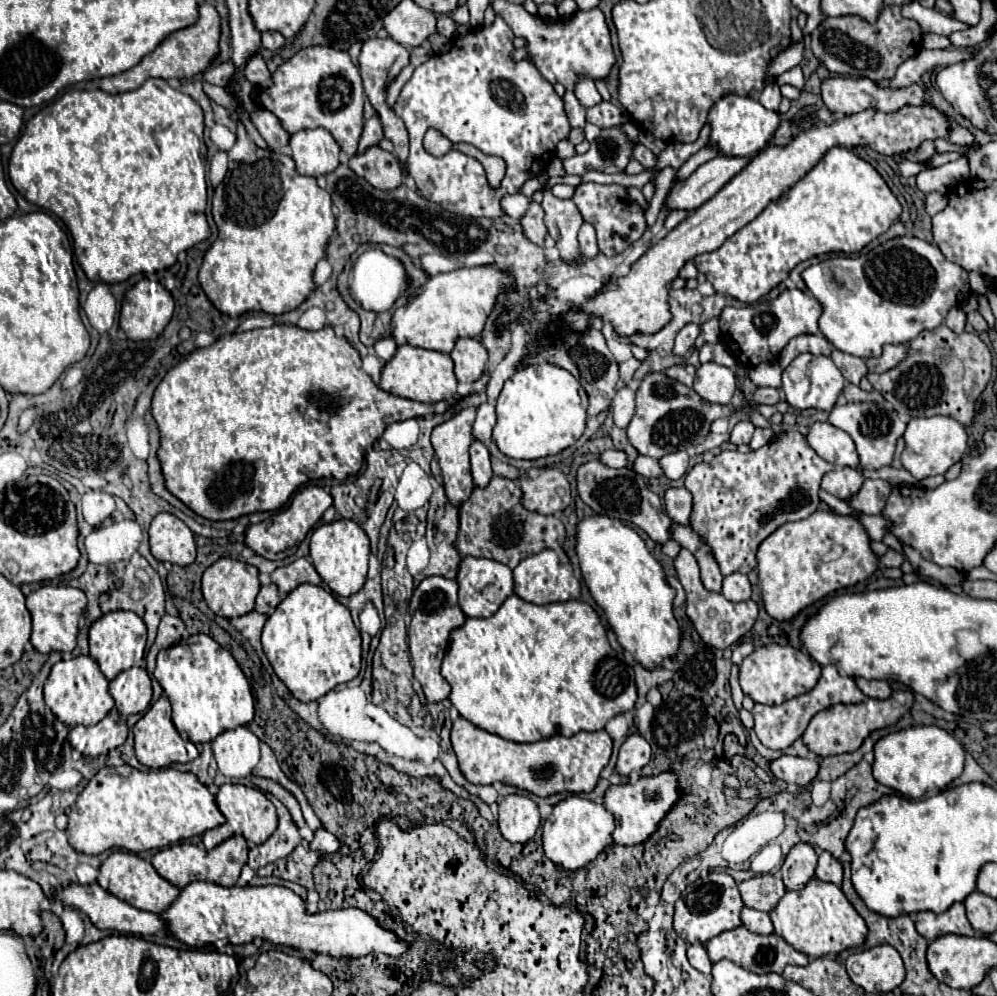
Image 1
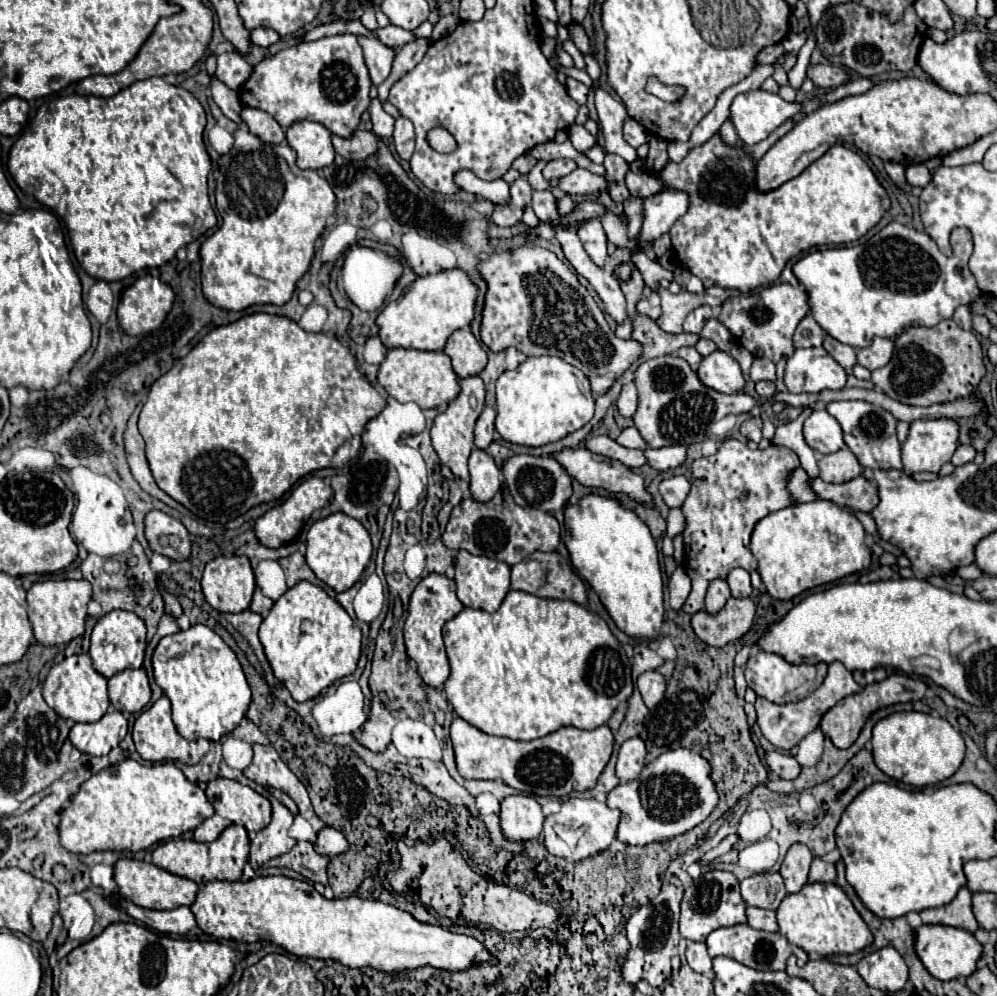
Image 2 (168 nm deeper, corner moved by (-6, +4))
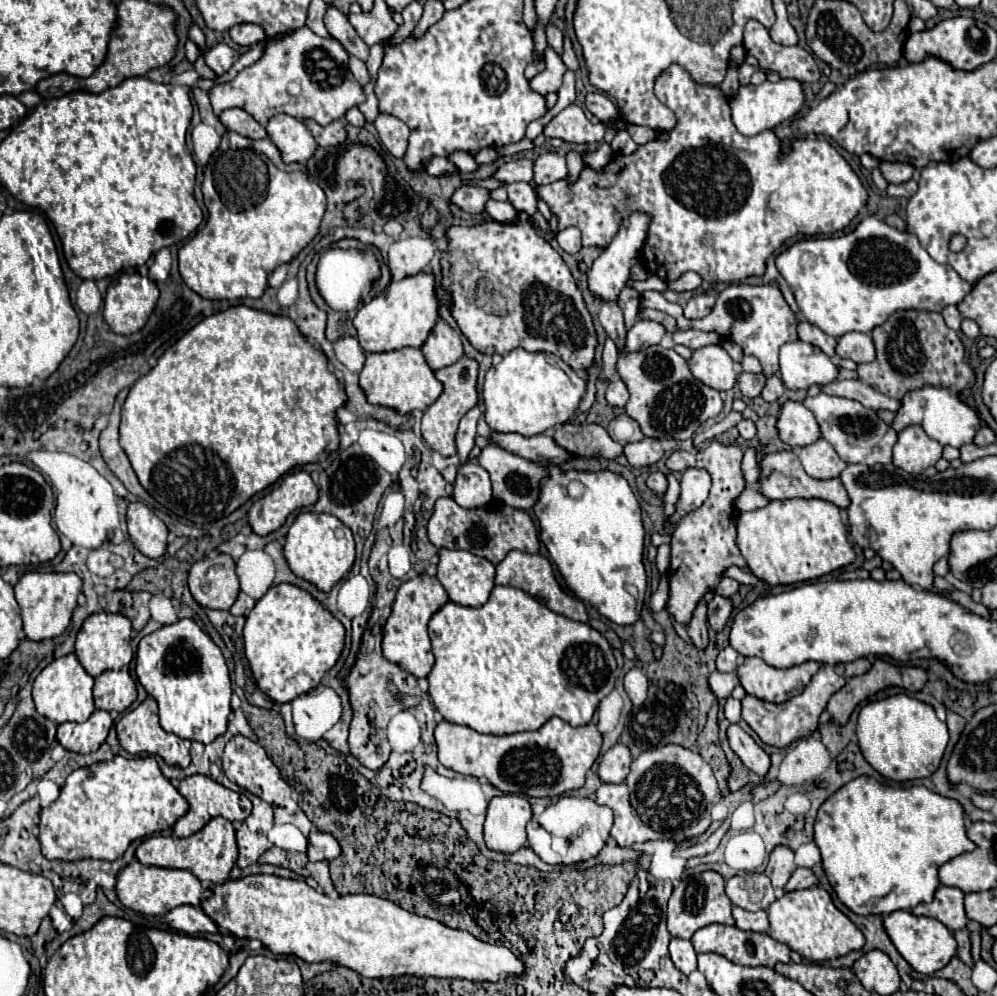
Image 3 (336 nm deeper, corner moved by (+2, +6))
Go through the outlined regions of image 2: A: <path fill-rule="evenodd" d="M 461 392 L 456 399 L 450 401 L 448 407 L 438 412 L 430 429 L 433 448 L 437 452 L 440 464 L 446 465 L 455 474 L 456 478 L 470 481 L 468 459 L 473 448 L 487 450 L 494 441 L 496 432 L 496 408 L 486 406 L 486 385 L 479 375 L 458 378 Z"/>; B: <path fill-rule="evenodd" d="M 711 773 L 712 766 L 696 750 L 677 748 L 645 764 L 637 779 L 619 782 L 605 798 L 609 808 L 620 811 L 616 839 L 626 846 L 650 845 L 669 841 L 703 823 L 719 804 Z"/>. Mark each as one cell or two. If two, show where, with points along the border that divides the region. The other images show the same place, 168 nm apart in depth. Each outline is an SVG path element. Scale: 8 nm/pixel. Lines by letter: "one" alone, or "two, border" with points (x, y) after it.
A: two, border (485, 405), (473, 427), (474, 447)
B: one

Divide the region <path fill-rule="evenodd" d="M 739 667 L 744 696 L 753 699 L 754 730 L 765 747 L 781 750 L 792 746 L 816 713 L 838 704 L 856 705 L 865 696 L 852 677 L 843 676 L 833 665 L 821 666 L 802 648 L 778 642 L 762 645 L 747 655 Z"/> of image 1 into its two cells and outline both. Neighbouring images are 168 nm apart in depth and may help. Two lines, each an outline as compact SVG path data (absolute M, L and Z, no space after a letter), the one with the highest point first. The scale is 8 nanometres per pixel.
M778 642L762 645L747 655L739 667L739 682L744 696L749 696L754 703L760 705L782 705L785 701L803 695L815 687L819 676L821 675L822 666L808 655L808 652L802 648L795 648L792 645Z
M825 665L822 666L821 675L811 691L793 697L782 705L770 706L756 703L750 712L754 717L754 730L759 741L769 749L781 750L792 746L797 738L802 738L809 720L822 709L838 704L856 705L863 702L865 696L852 677L841 675L833 665Z

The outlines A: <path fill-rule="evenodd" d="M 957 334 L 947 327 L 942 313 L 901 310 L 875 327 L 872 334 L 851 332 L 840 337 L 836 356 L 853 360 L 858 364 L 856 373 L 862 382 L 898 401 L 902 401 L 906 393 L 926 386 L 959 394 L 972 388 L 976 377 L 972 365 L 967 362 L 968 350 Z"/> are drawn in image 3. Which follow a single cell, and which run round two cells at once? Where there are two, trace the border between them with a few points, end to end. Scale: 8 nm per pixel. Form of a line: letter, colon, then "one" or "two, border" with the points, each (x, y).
A: two, border (872, 334), (875, 357), (870, 362), (858, 365)

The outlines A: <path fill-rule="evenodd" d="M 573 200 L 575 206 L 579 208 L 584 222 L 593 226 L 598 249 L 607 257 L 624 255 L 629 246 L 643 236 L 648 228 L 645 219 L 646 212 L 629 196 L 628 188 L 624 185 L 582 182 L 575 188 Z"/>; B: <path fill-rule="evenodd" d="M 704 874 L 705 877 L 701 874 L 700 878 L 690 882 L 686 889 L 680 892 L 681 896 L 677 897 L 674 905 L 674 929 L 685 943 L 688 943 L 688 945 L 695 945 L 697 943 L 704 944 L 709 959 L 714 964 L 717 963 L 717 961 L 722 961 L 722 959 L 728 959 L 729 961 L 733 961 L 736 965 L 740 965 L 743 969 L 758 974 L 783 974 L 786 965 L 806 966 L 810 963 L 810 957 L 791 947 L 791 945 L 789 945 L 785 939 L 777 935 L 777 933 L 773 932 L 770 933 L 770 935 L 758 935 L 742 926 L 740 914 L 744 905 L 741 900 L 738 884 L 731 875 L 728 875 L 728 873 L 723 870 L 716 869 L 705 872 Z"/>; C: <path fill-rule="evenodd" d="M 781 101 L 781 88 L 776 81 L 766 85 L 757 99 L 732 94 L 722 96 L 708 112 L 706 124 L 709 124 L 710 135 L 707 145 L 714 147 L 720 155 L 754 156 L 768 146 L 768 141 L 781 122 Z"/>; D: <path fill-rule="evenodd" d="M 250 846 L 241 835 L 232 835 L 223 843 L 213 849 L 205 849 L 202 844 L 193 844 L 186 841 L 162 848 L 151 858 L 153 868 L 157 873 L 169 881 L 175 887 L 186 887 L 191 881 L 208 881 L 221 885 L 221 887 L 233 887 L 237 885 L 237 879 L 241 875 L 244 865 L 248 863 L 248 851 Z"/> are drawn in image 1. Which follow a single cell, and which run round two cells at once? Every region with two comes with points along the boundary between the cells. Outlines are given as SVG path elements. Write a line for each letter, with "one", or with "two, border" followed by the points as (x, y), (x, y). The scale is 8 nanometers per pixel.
A: one
B: two, border (741, 926), (723, 930), (704, 944)
C: two, border (756, 99), (766, 108), (778, 112)
D: one

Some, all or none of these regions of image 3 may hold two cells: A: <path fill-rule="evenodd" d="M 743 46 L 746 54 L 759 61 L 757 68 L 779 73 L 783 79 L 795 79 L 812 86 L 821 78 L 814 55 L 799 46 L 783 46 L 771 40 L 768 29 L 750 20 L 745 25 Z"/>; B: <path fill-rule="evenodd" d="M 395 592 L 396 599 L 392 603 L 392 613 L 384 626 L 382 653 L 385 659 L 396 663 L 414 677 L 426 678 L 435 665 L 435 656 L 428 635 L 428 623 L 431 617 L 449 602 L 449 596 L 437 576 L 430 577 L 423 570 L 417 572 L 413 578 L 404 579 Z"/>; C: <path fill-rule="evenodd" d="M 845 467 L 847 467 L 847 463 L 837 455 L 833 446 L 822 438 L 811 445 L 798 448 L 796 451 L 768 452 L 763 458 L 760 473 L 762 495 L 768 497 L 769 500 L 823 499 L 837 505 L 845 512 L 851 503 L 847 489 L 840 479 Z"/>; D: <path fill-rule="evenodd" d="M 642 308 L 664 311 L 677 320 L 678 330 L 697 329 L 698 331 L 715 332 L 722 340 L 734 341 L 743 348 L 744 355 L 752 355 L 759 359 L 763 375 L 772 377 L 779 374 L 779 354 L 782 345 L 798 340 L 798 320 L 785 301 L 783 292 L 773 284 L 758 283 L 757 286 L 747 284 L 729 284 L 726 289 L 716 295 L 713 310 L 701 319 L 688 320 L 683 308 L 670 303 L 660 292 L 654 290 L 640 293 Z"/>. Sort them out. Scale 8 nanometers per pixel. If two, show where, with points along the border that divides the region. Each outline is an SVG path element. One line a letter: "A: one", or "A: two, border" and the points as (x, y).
A: one
B: one
C: two, border (796, 450), (799, 462), (810, 476), (820, 479), (839, 477)
D: one

